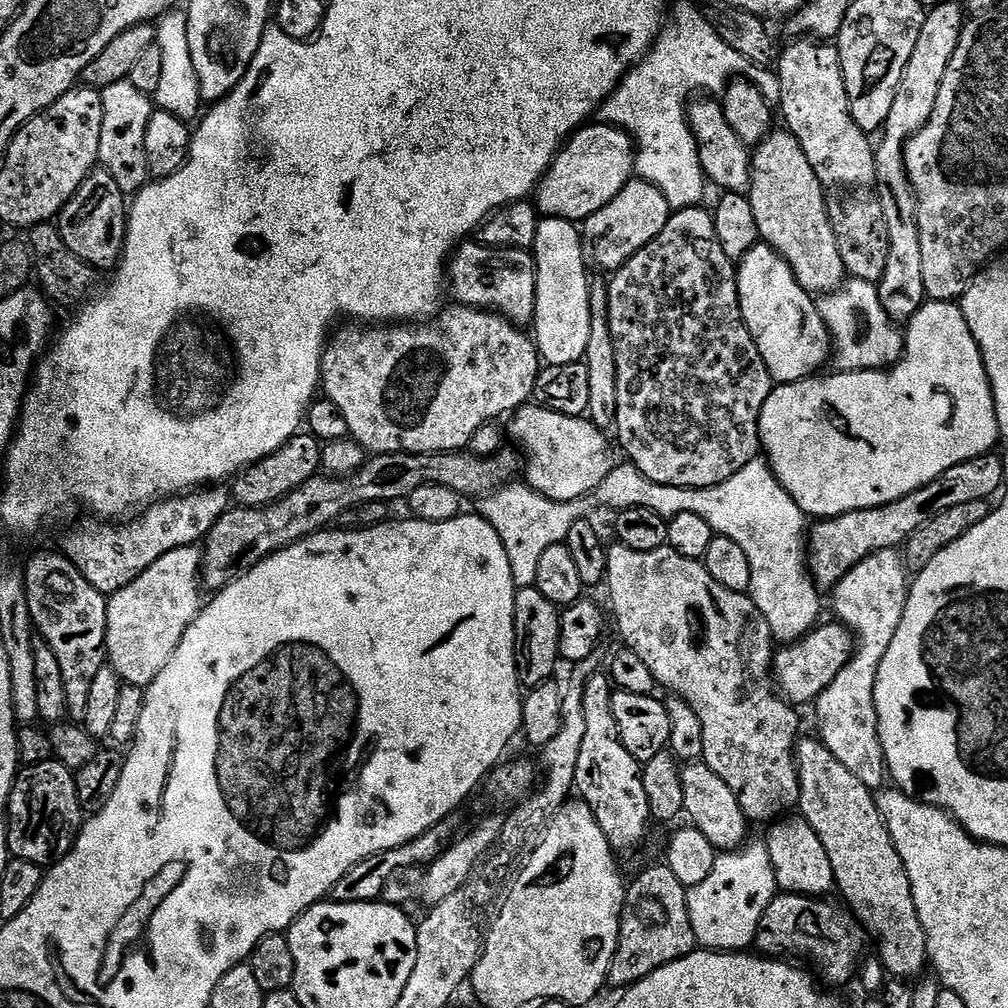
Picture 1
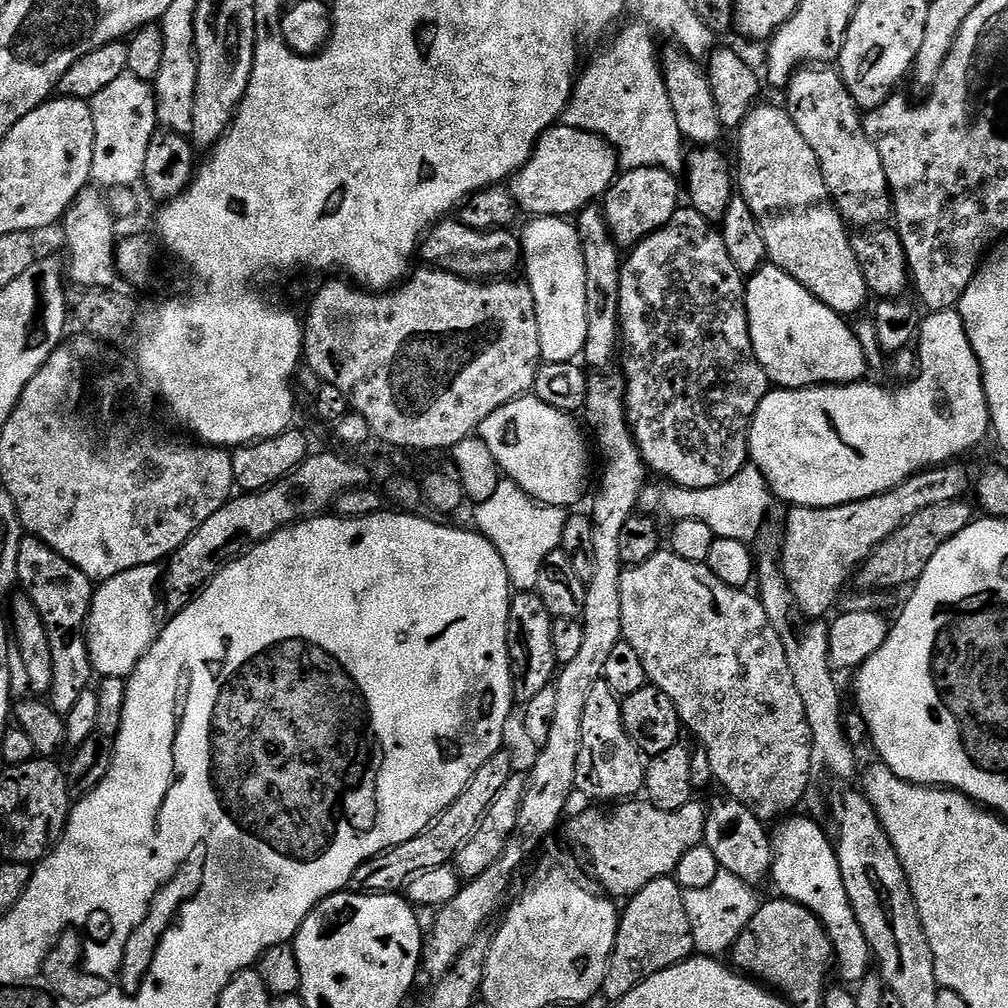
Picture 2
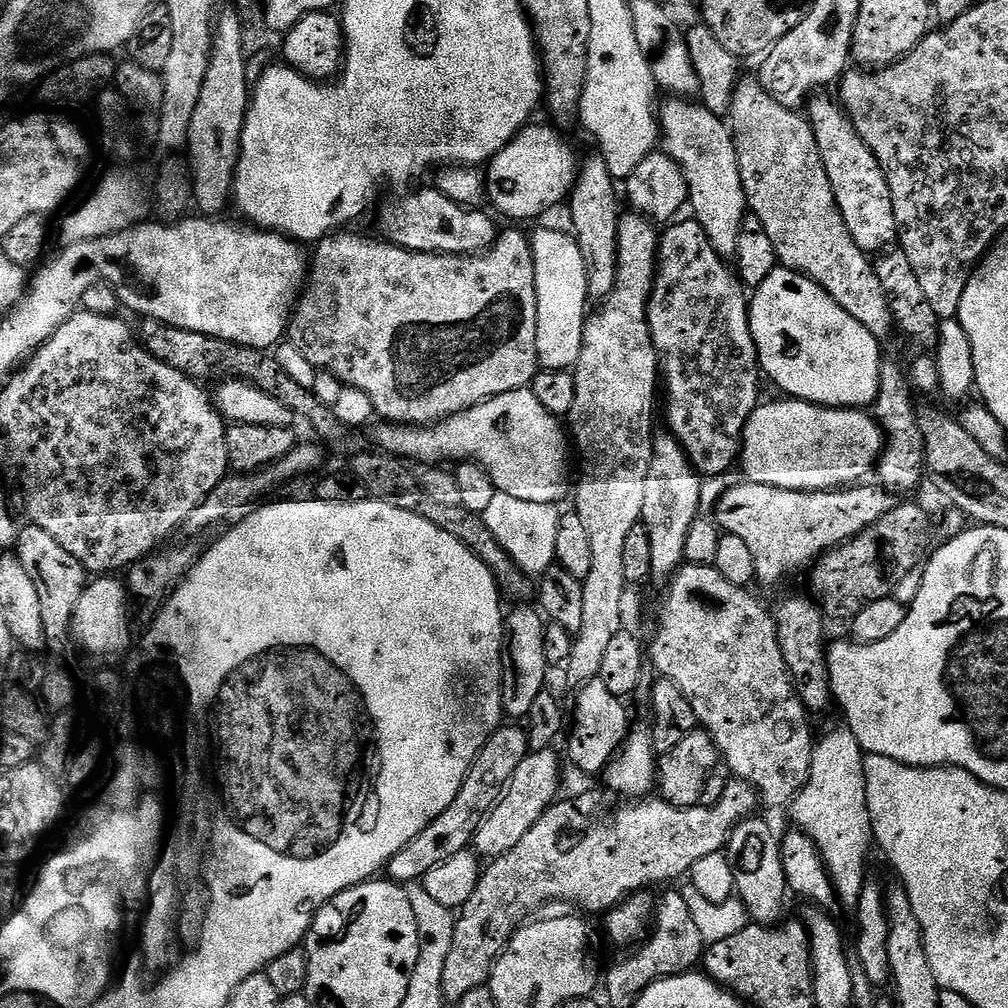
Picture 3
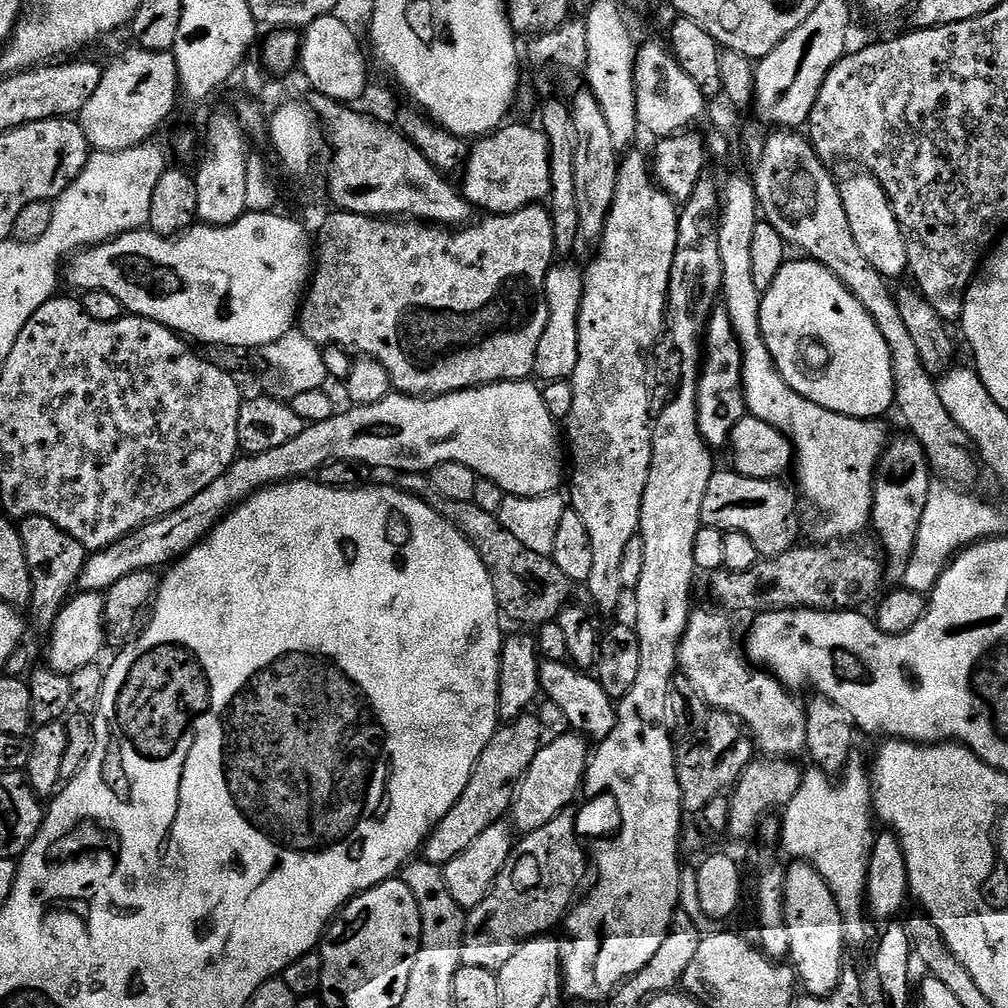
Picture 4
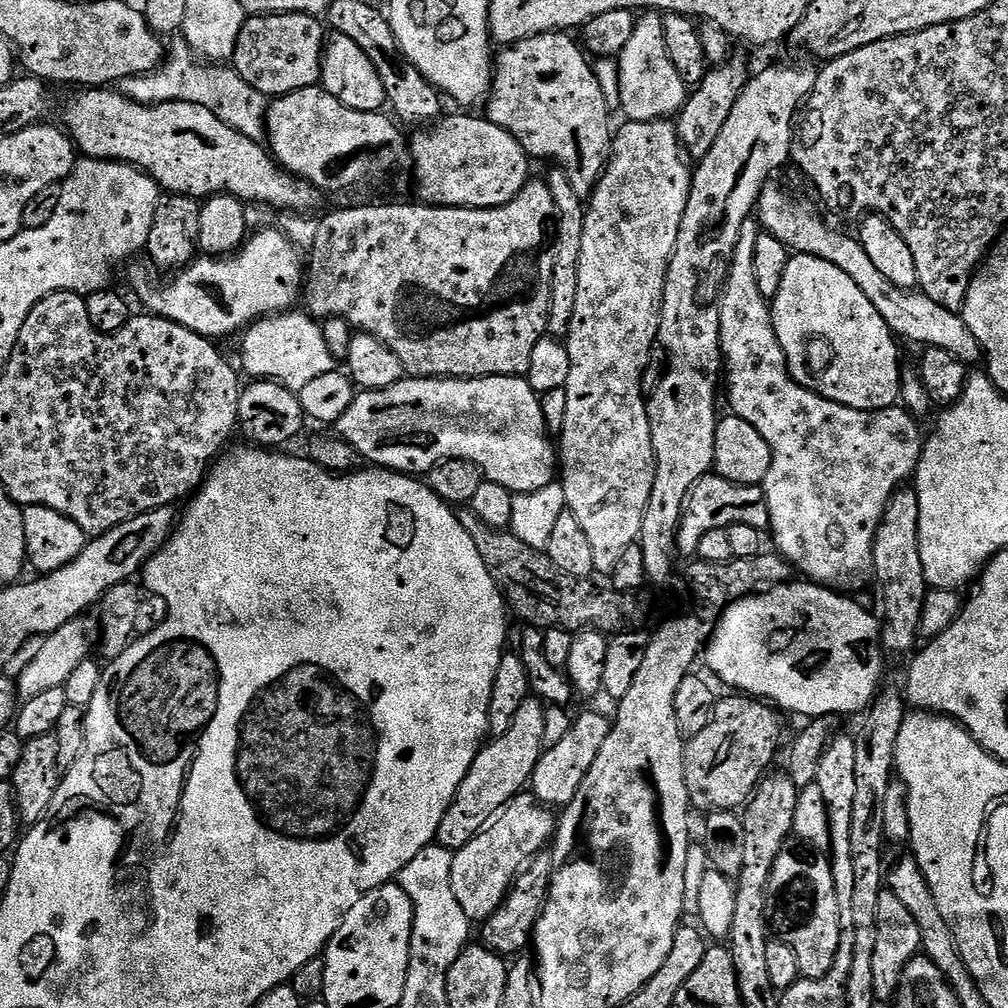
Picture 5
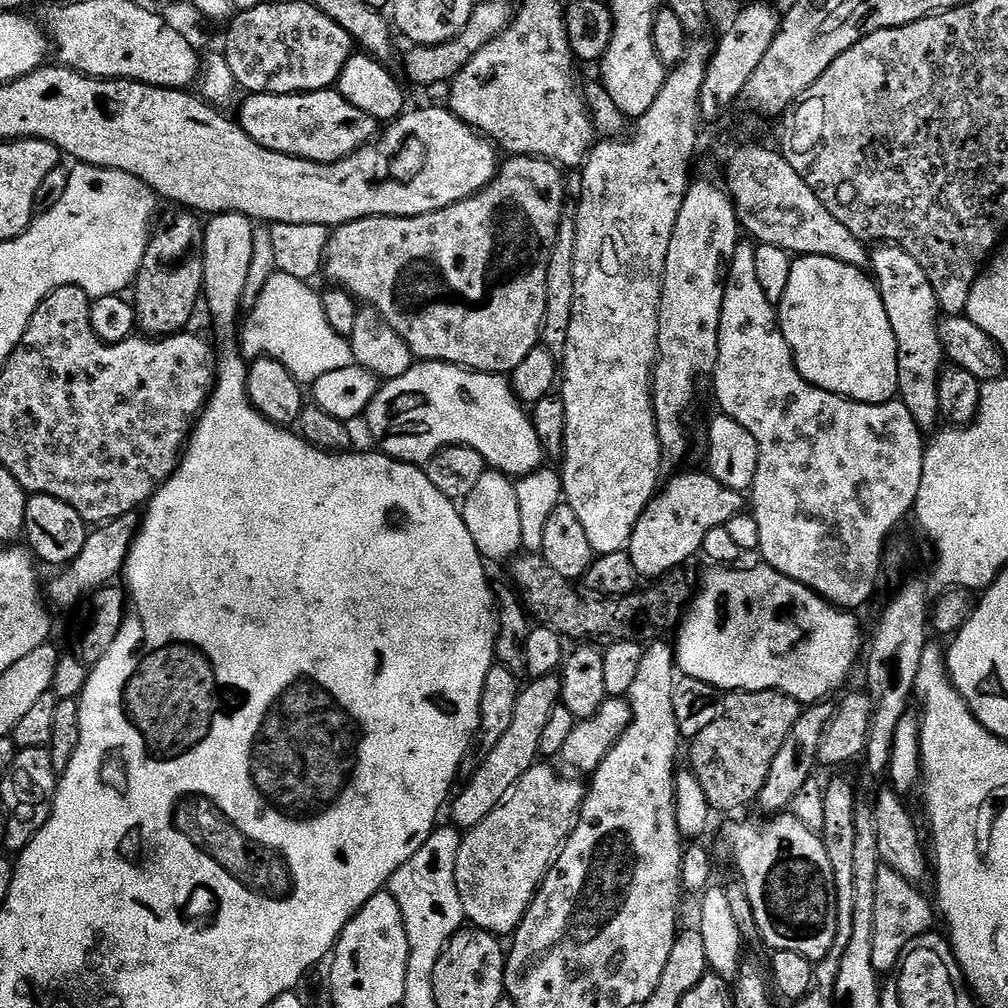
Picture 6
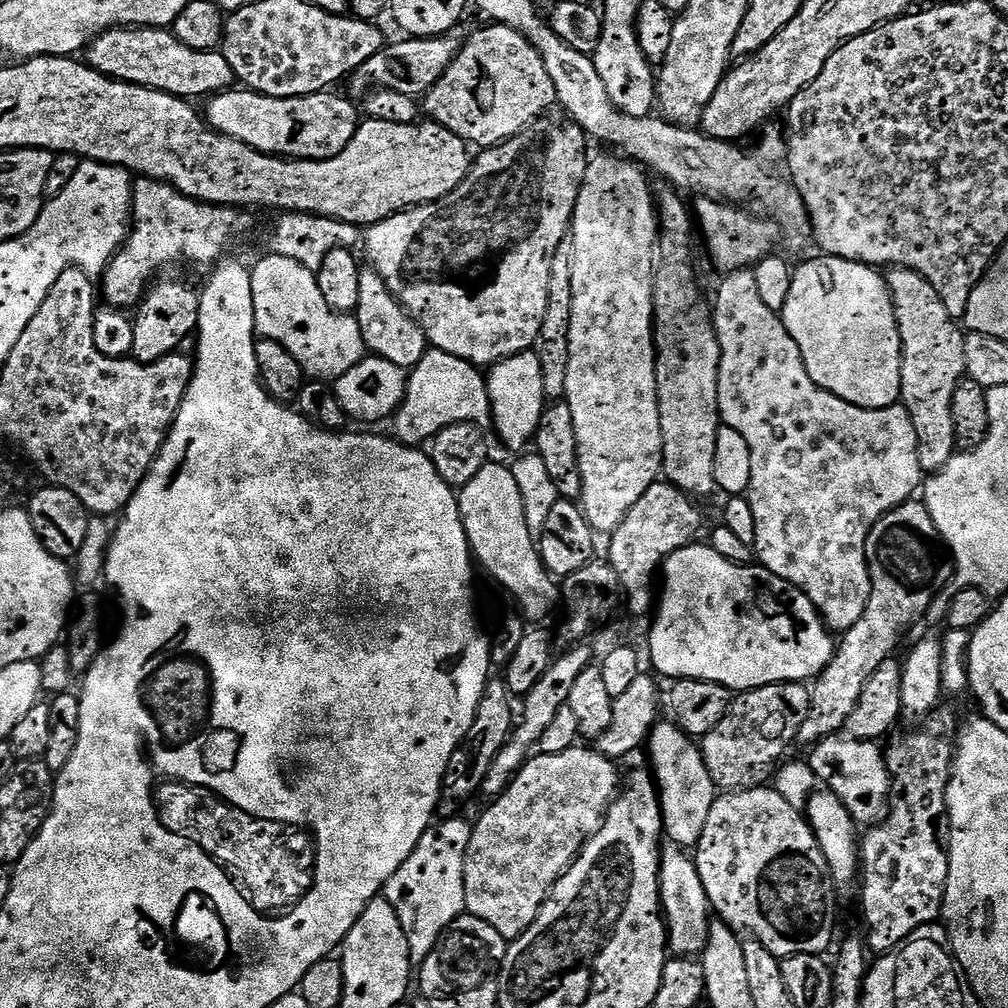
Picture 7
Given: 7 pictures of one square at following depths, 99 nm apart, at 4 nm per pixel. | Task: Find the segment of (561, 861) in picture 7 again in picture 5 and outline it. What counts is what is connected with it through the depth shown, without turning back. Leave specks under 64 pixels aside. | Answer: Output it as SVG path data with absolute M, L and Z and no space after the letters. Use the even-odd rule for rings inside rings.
M531 794L515 796L466 846L455 849L452 858L452 885L458 906L466 910L469 921L483 922L502 906L512 883L526 865L553 843L558 816Z

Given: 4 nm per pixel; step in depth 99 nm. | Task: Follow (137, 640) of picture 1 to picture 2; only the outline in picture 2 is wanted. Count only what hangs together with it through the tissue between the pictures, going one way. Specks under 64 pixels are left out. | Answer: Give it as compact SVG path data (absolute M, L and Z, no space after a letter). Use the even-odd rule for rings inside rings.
M160 564L138 566L103 581L92 593L86 635L92 667L97 677L132 675L140 659L150 650L158 635L156 607L162 604Z

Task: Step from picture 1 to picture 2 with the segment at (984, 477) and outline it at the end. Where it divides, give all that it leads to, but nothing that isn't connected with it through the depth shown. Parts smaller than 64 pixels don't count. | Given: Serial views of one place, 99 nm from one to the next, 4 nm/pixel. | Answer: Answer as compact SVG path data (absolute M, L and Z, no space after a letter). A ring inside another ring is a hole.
M949 462L922 472L916 472L909 480L902 481L890 491L858 502L829 508L789 507L788 525L784 528L784 545L778 551L778 563L784 573L784 581L792 595L793 605L807 619L820 622L836 604L840 591L875 548L894 530L914 518L929 506L967 497L970 492L968 472L960 462Z

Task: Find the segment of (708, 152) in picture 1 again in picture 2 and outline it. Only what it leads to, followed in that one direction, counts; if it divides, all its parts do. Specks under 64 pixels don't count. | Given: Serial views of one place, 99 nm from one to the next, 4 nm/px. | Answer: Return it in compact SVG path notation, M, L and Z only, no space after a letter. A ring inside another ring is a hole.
M668 46L659 57L666 82L666 94L670 94L670 106L674 106L674 118L678 121L678 130L685 141L692 146L716 146L721 142L720 135L726 132L724 123L718 114L718 105L714 102L714 90L710 90L705 65L697 57L691 56L679 46Z

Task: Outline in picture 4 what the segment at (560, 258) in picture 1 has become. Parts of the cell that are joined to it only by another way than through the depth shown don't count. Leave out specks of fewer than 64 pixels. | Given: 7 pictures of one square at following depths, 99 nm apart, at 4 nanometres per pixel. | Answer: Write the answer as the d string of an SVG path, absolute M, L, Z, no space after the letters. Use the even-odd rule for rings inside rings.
M557 263L548 272L544 293L548 295L548 325L546 330L542 330L542 342L538 342L535 375L541 376L541 381L544 382L571 381L574 366L578 366L578 320L580 300L584 296L584 278L581 269Z

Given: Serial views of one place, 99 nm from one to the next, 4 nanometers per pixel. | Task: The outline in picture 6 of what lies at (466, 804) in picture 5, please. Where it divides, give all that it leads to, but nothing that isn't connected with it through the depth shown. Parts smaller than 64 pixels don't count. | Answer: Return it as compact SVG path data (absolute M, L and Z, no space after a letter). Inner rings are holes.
M559 675L537 676L529 679L521 687L518 694L518 706L514 706L514 719L510 722L510 730L498 738L498 746L490 750L490 754L478 766L478 770L467 781L464 793L457 795L451 801L451 823L461 830L467 830L478 826L482 818L487 818L499 804L504 803L505 798L512 793L512 788L541 759L540 747L542 746L542 733L549 722L550 714L561 704Z

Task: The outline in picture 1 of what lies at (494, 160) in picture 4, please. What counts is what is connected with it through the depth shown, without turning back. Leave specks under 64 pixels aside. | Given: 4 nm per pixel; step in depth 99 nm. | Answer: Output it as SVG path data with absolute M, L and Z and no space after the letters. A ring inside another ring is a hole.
M589 122L577 128L556 153L534 193L534 203L545 217L582 222L590 214L598 214L606 202L614 202L618 190L633 179L635 170L636 145L632 137L614 124Z

